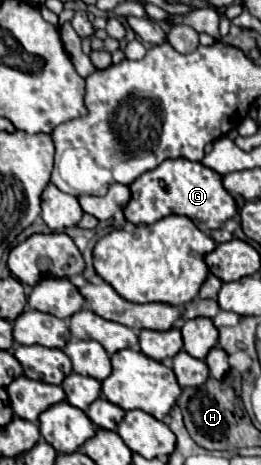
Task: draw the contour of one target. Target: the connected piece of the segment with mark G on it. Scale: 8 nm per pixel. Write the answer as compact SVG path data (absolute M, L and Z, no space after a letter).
M165 160L159 168L145 172L141 178L137 178L129 188L131 188L129 208L143 224L153 224L169 214L181 214L191 218L195 226L199 226L199 230L209 232L221 228L237 212L233 196L225 192L221 184L221 176L211 168L205 168L201 162L183 160L183 174L181 174L179 160L173 160L173 166L169 164L169 160Z

